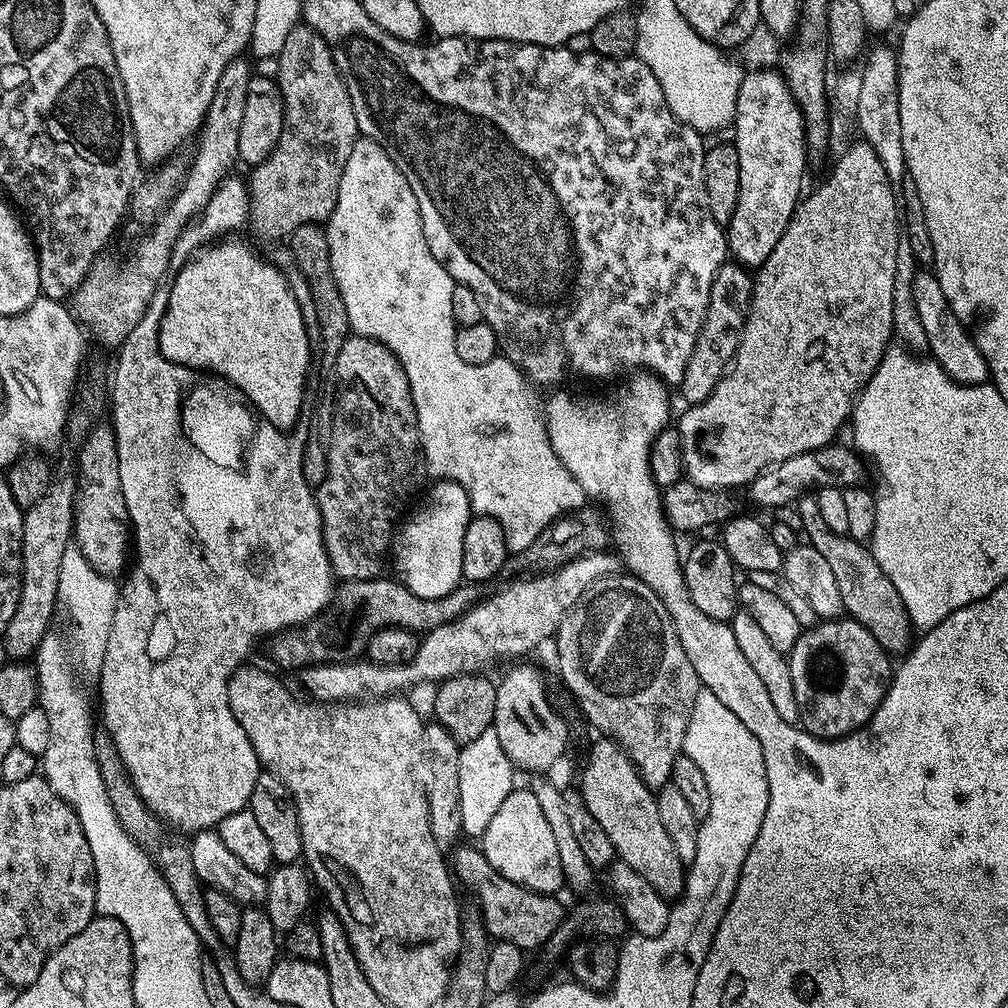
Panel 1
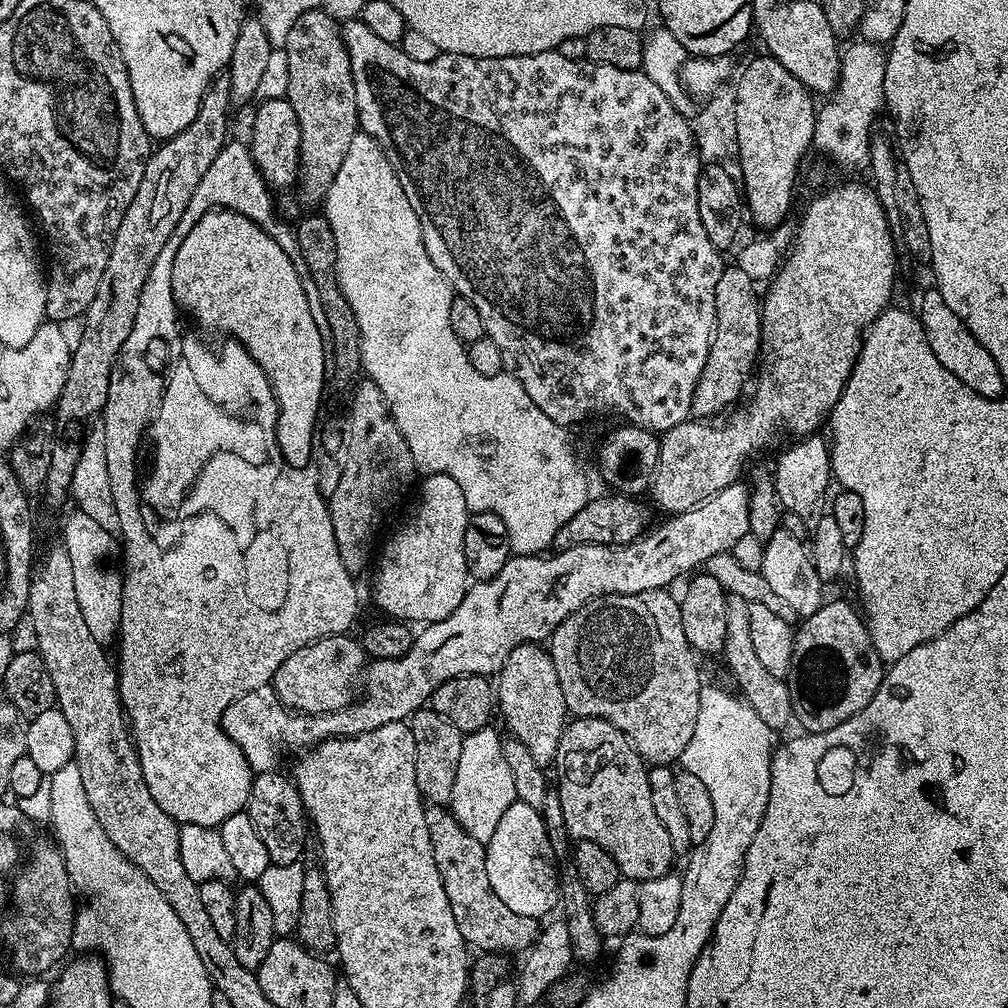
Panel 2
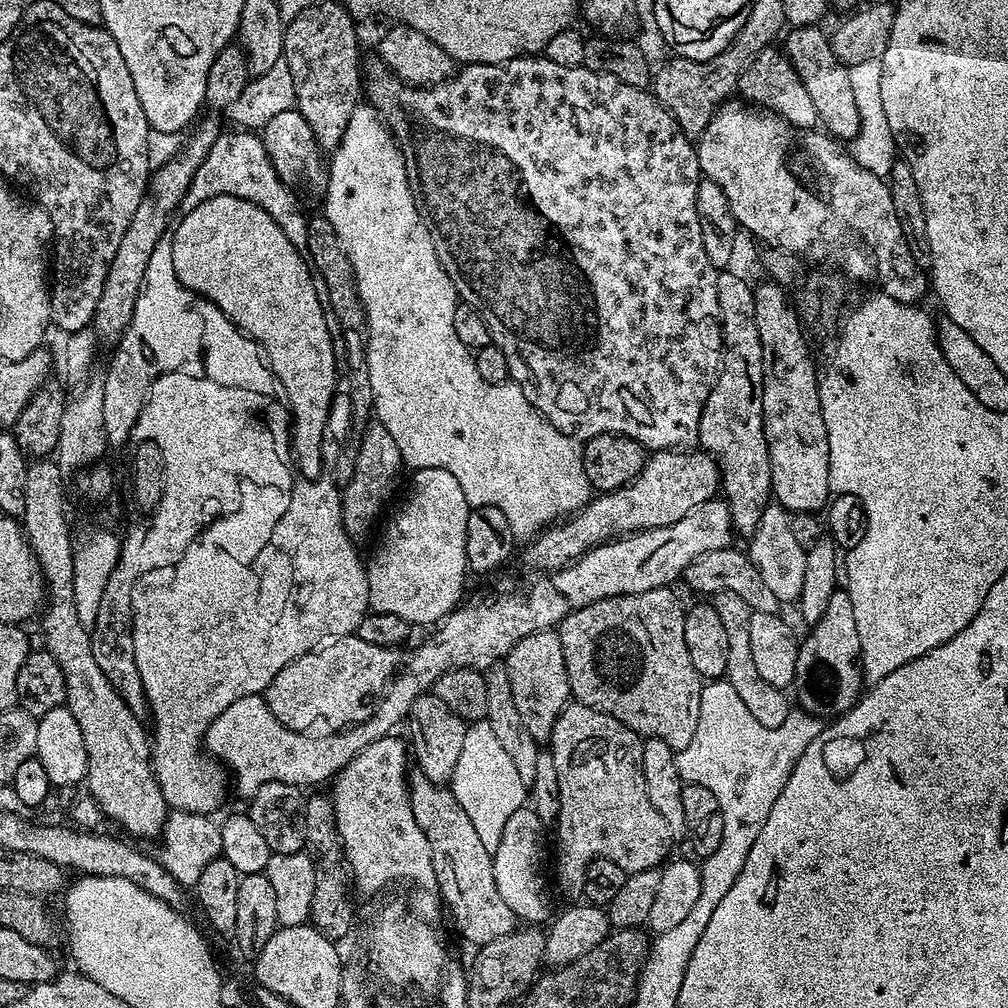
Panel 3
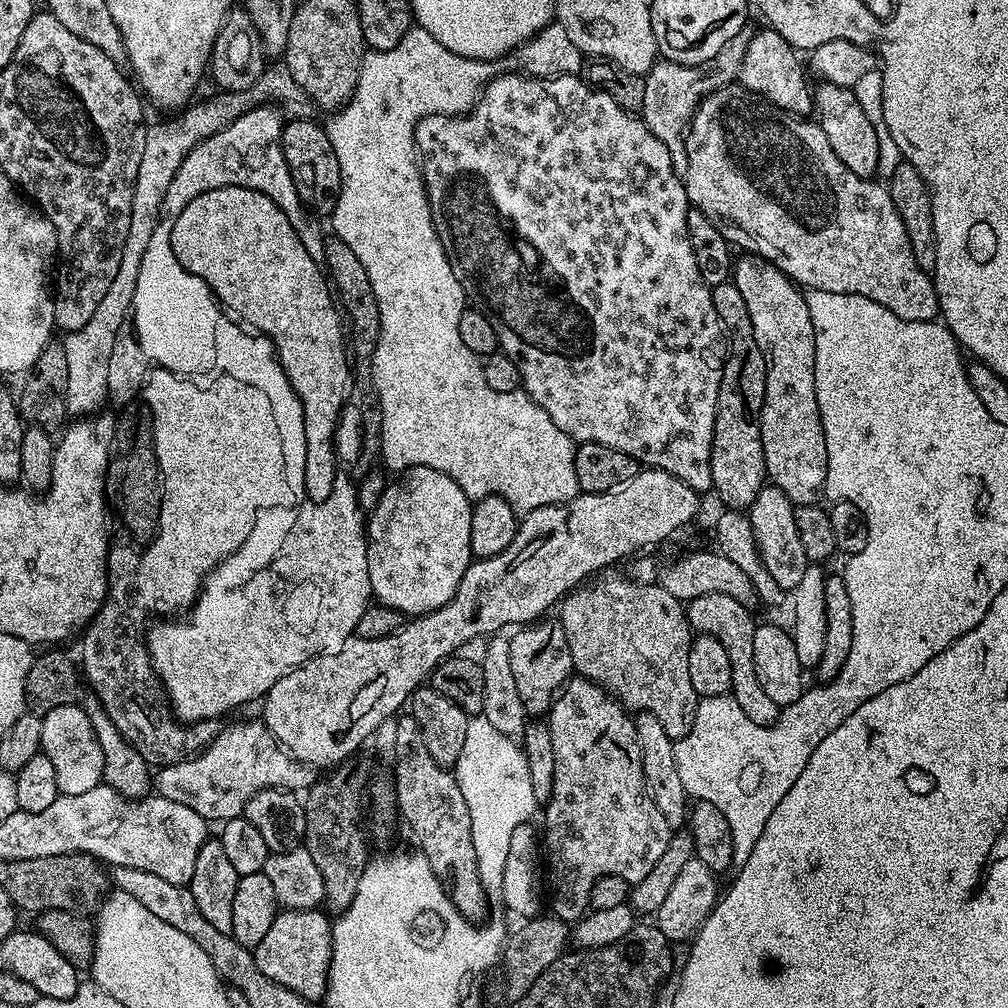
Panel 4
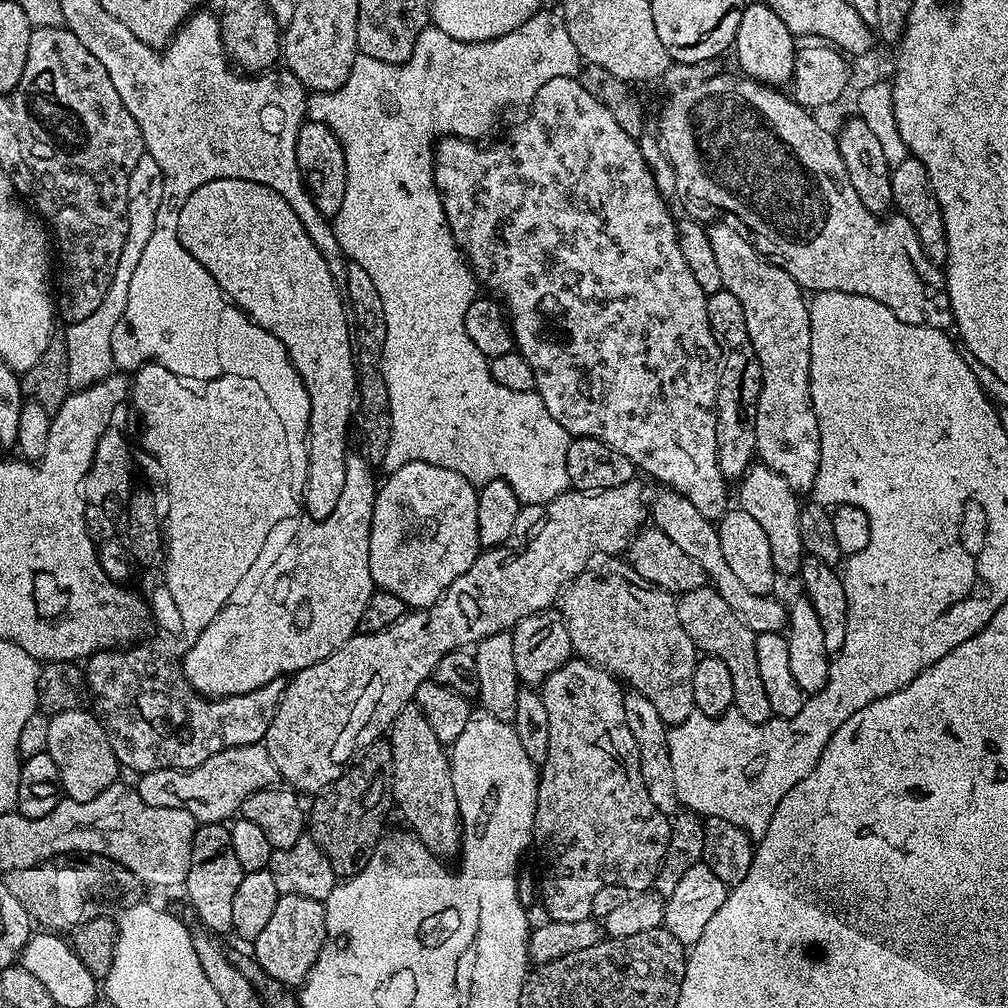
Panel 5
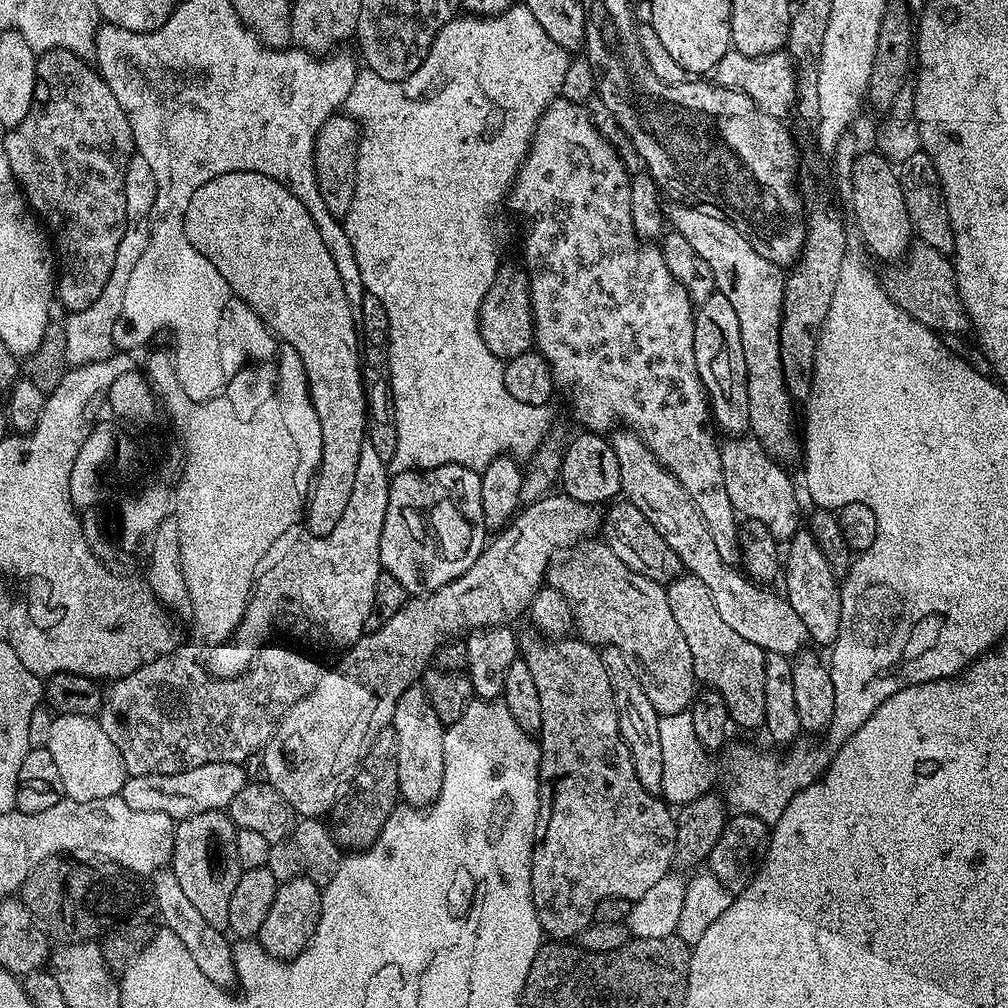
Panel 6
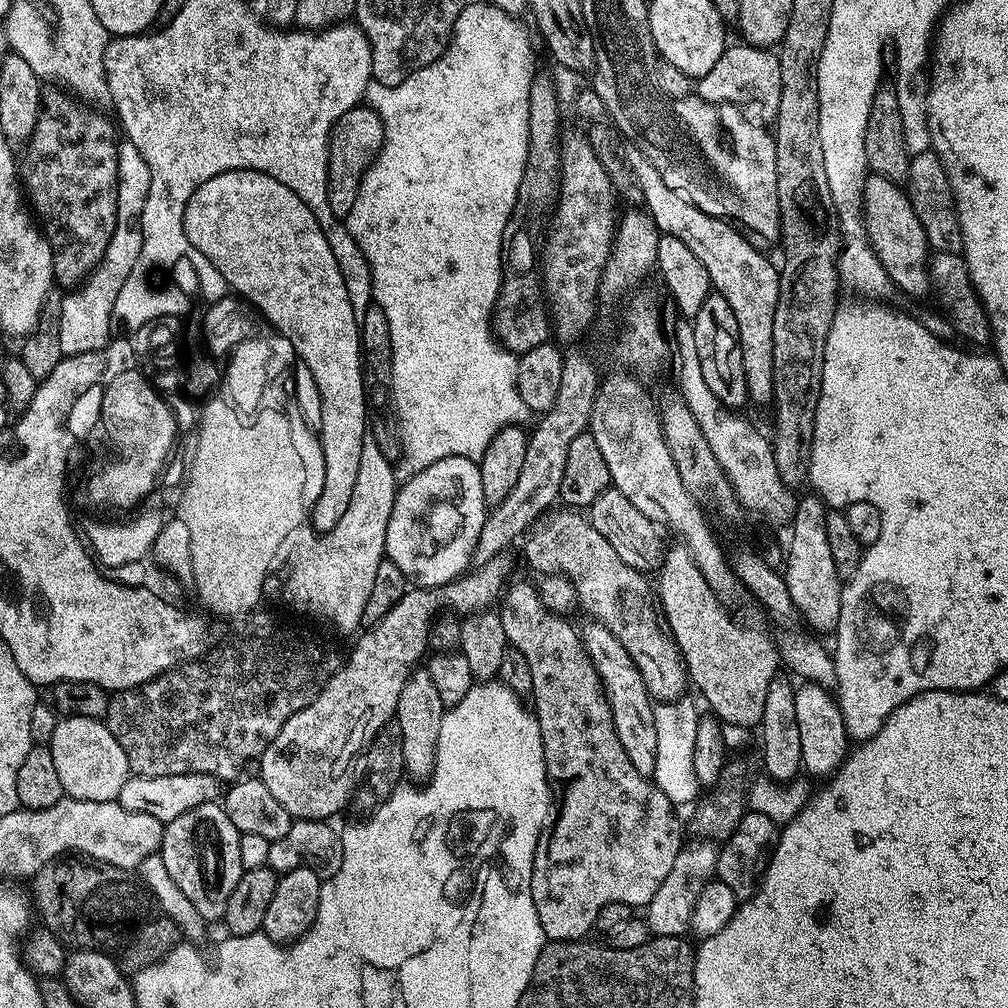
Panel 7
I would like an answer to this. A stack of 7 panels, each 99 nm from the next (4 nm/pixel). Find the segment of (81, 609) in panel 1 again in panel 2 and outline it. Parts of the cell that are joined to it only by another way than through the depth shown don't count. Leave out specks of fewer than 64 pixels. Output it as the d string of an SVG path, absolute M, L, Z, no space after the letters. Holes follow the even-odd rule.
M72 510L72 513L64 520L64 537L62 543L66 554L70 558L70 566L74 570L74 590L78 594L78 606L82 606L82 618L86 618L86 622L92 627L94 638L101 642L107 642L108 639L117 635L120 627L120 607L122 606L122 590L124 585L122 583L122 576L119 571L111 572L110 569L104 565L104 559L111 554L112 551L117 551L118 544L114 536L102 530L98 523L94 522L89 515L80 512L79 510Z

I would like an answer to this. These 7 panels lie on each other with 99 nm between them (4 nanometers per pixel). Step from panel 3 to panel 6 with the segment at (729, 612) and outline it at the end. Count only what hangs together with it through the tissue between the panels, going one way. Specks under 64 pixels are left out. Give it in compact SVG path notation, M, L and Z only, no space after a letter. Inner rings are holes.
M680 574L667 585L670 610L690 646L690 658L694 658L694 674L701 685L717 692L726 704L728 719L740 728L759 729L766 714L766 662L765 652L754 642L746 642L718 614L714 598L703 582L687 574Z

